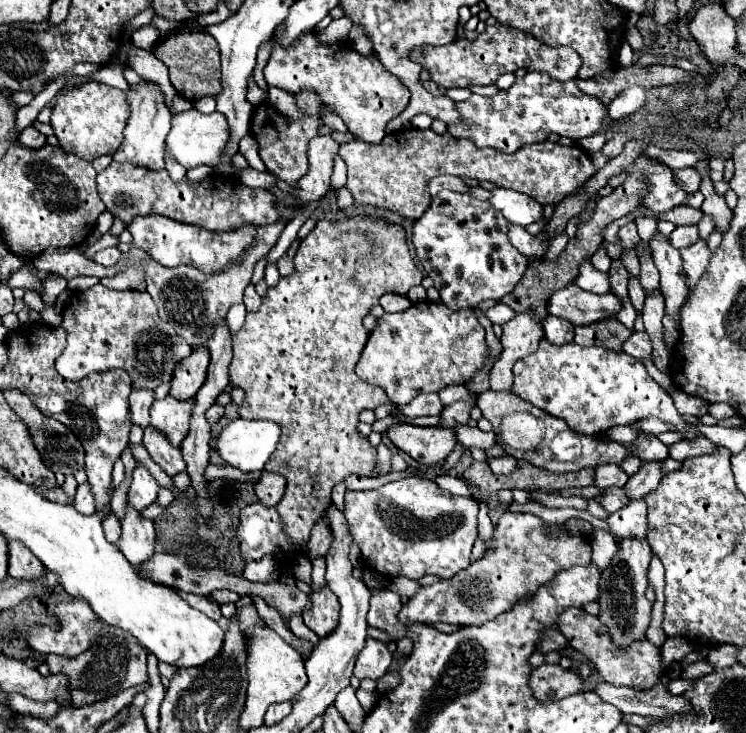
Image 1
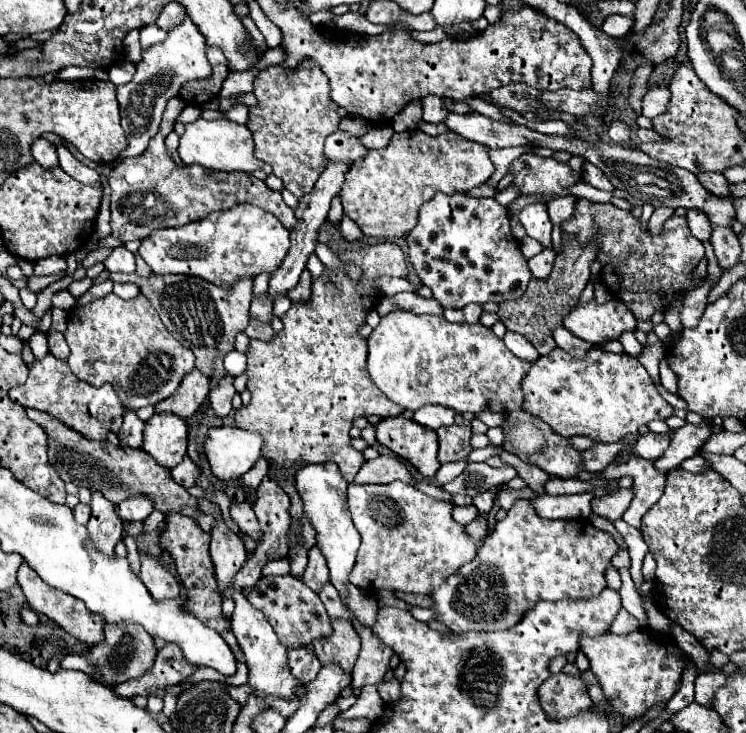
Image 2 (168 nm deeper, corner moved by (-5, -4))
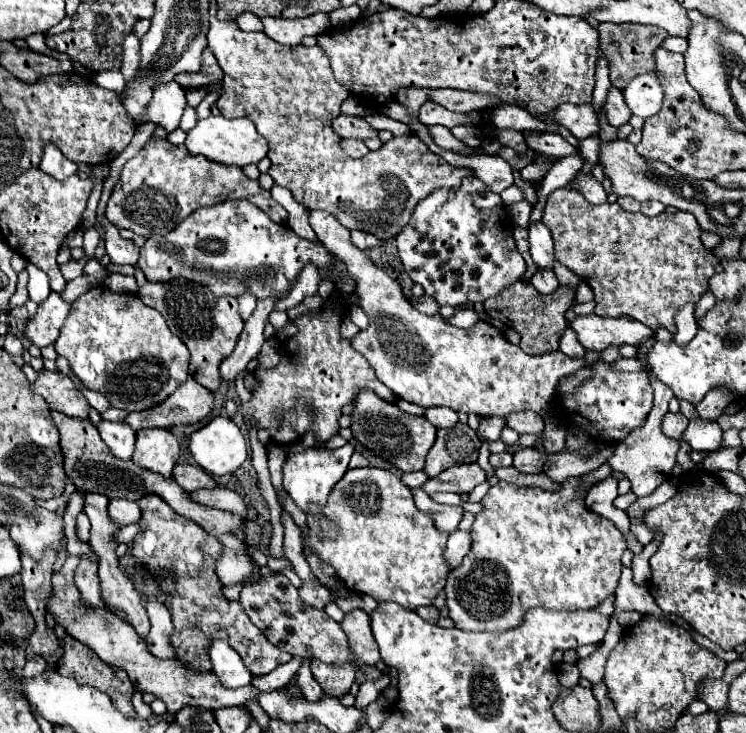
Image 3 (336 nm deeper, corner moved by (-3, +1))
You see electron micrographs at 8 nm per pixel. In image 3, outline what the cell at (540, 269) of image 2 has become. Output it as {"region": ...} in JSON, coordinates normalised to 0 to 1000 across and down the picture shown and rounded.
{"region":[[[720,367],[720,372],[712,378],[712,386],[717,394],[723,394],[723,400],[741,400],[749,392],[741,367]]]}

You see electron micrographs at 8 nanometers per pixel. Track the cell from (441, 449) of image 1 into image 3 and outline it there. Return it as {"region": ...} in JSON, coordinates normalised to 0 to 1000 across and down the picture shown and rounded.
{"region":[[[487,531],[481,542],[476,544],[476,558],[471,563],[473,569],[473,599],[484,607],[489,607],[503,621],[524,629],[540,643],[562,643],[570,637],[570,621],[583,604],[583,583],[570,572],[559,566],[540,563],[532,553],[524,553],[513,544],[508,544],[495,531]]]}

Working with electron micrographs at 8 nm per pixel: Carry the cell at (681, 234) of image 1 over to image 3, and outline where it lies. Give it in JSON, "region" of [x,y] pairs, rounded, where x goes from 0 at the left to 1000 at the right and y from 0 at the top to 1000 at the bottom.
{"region":[[[747,258],[733,269],[733,280],[725,296],[736,307],[744,329],[744,353],[760,367],[773,372],[798,400],[798,427],[806,432],[849,432],[873,449],[881,443],[905,454],[905,427],[924,411],[937,411],[948,394],[948,383],[956,372],[964,372],[964,353],[942,337],[937,321],[940,310],[921,288],[886,291],[867,296],[862,291],[843,291],[830,277],[795,280],[779,263],[765,258]]]}

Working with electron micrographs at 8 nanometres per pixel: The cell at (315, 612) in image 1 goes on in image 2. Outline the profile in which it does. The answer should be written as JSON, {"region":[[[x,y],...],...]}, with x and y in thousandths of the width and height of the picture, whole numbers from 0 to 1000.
{"region":[[[446,846],[446,865],[436,873],[422,873],[420,887],[430,903],[457,903],[457,914],[473,914],[481,892],[481,868],[471,849]]]}

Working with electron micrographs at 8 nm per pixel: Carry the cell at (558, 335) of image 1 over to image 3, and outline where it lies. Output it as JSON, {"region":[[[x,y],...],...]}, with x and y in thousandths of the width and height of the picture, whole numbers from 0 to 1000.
{"region":[[[760,449],[760,452],[752,457],[752,462],[749,462],[749,476],[752,476],[757,484],[763,484],[763,487],[782,487],[782,482],[784,482],[782,471],[776,471],[776,465],[773,465],[773,460],[771,460],[771,454],[768,454],[765,449]]]}

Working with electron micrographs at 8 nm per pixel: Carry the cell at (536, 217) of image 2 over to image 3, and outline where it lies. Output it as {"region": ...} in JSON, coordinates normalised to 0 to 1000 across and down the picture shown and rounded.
{"region":[[[725,302],[709,307],[709,334],[712,334],[712,351],[720,364],[741,364],[741,329],[739,315]]]}

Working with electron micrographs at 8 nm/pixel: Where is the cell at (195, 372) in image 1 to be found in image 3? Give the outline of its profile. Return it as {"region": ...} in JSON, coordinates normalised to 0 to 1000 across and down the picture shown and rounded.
{"region":[[[253,512],[251,520],[240,525],[218,550],[186,563],[173,563],[168,577],[173,577],[181,588],[197,583],[232,583],[240,577],[264,577],[277,569],[283,558],[286,536]]]}

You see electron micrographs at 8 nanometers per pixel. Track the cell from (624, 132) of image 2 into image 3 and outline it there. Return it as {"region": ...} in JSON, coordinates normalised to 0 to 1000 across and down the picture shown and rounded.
{"region":[[[816,121],[816,132],[811,138],[811,154],[814,154],[814,165],[822,173],[832,173],[846,162],[846,151],[835,138],[835,127],[830,121]]]}

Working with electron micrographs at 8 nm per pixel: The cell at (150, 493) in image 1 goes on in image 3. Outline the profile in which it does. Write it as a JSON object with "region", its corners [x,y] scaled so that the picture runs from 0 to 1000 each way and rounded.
{"region":[[[149,681],[146,700],[149,700],[149,708],[160,711],[160,716],[184,714],[189,708],[186,689],[181,683],[170,683],[170,681]]]}

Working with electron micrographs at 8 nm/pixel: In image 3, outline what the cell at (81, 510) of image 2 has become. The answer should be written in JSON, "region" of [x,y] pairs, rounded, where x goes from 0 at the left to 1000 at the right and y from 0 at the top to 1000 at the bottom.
{"region":[[[109,697],[106,703],[103,703],[103,733],[109,735],[109,738],[119,738],[119,722],[122,722],[122,716],[119,716],[119,708],[117,708],[117,703]]]}

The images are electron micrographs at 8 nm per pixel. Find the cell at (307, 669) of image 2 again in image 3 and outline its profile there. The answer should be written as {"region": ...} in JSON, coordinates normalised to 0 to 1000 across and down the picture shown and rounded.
{"region":[[[414,902],[403,905],[401,915],[395,918],[395,932],[398,932],[398,937],[403,940],[403,945],[406,945],[409,951],[417,951],[417,956],[420,956],[420,954],[428,954],[428,948],[433,948],[430,935],[422,929],[422,924],[420,924],[420,918],[417,918]]]}

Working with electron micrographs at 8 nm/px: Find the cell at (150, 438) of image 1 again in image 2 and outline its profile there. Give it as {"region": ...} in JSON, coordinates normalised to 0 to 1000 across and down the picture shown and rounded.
{"region":[[[248,622],[248,628],[229,641],[232,655],[248,666],[256,666],[264,660],[264,647],[269,647],[269,641],[264,641],[264,636],[259,636],[259,628],[253,622]]]}

